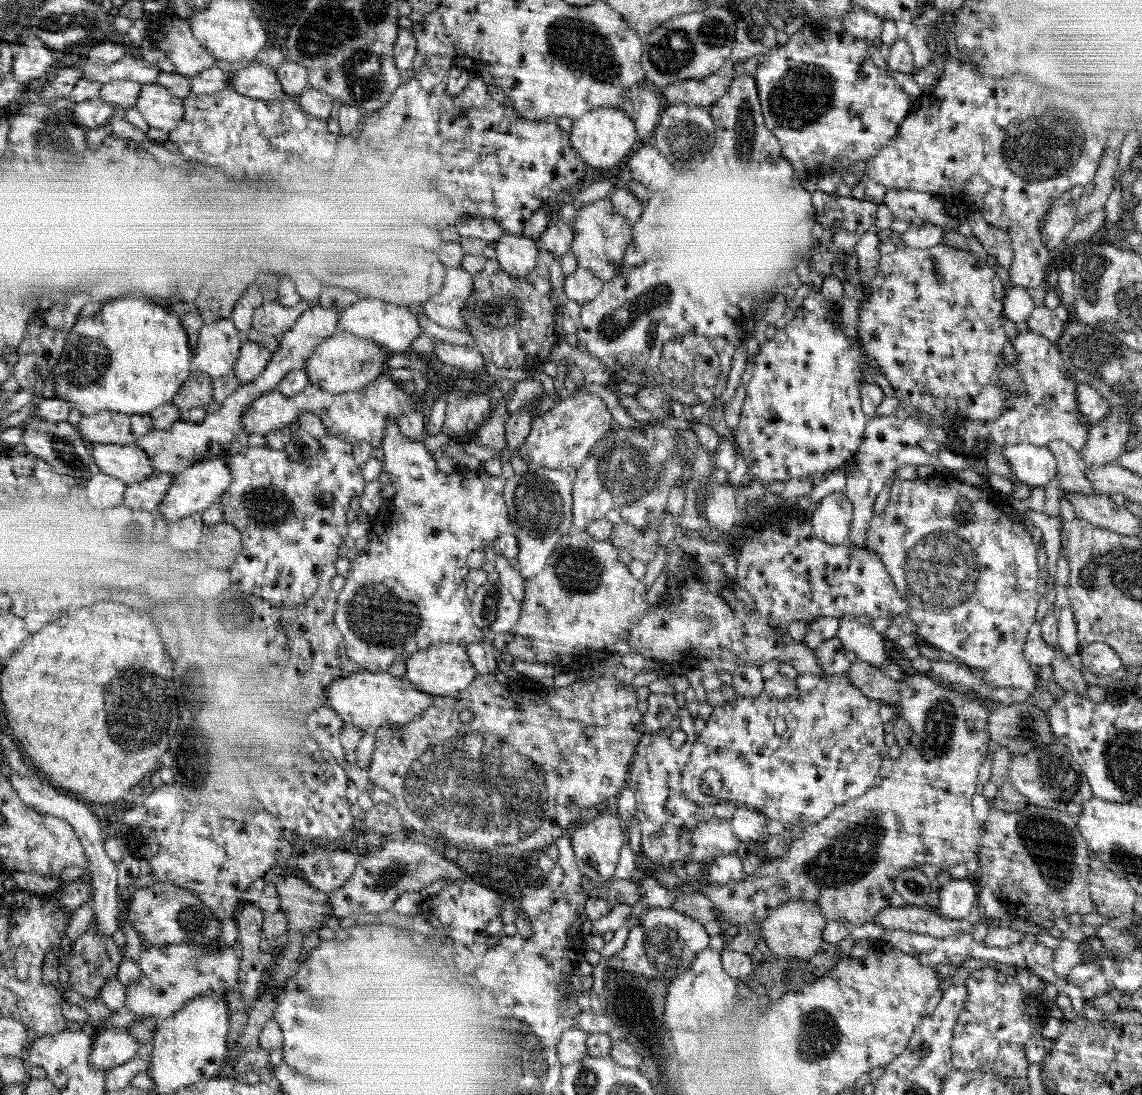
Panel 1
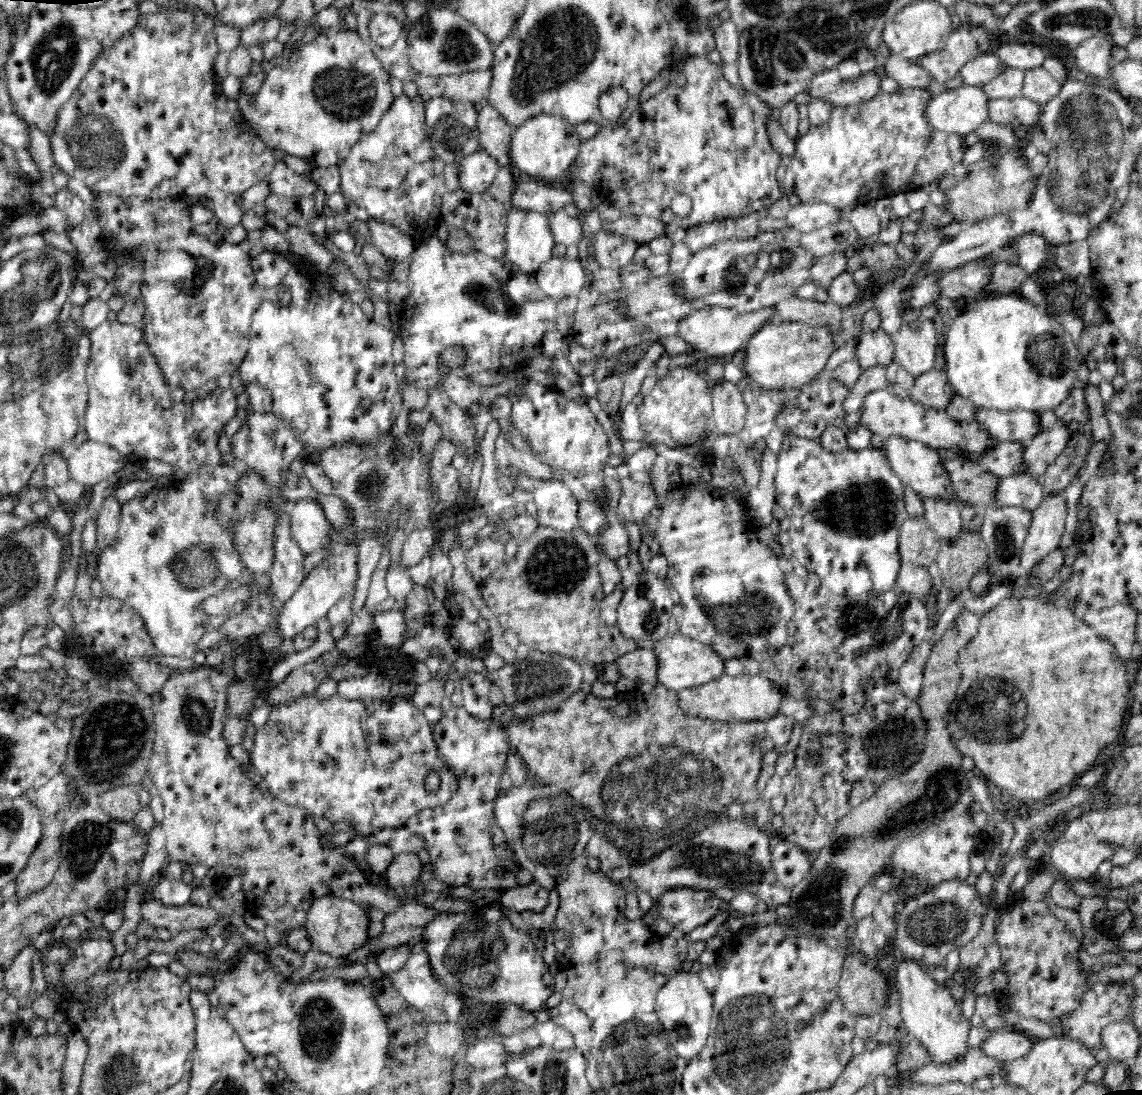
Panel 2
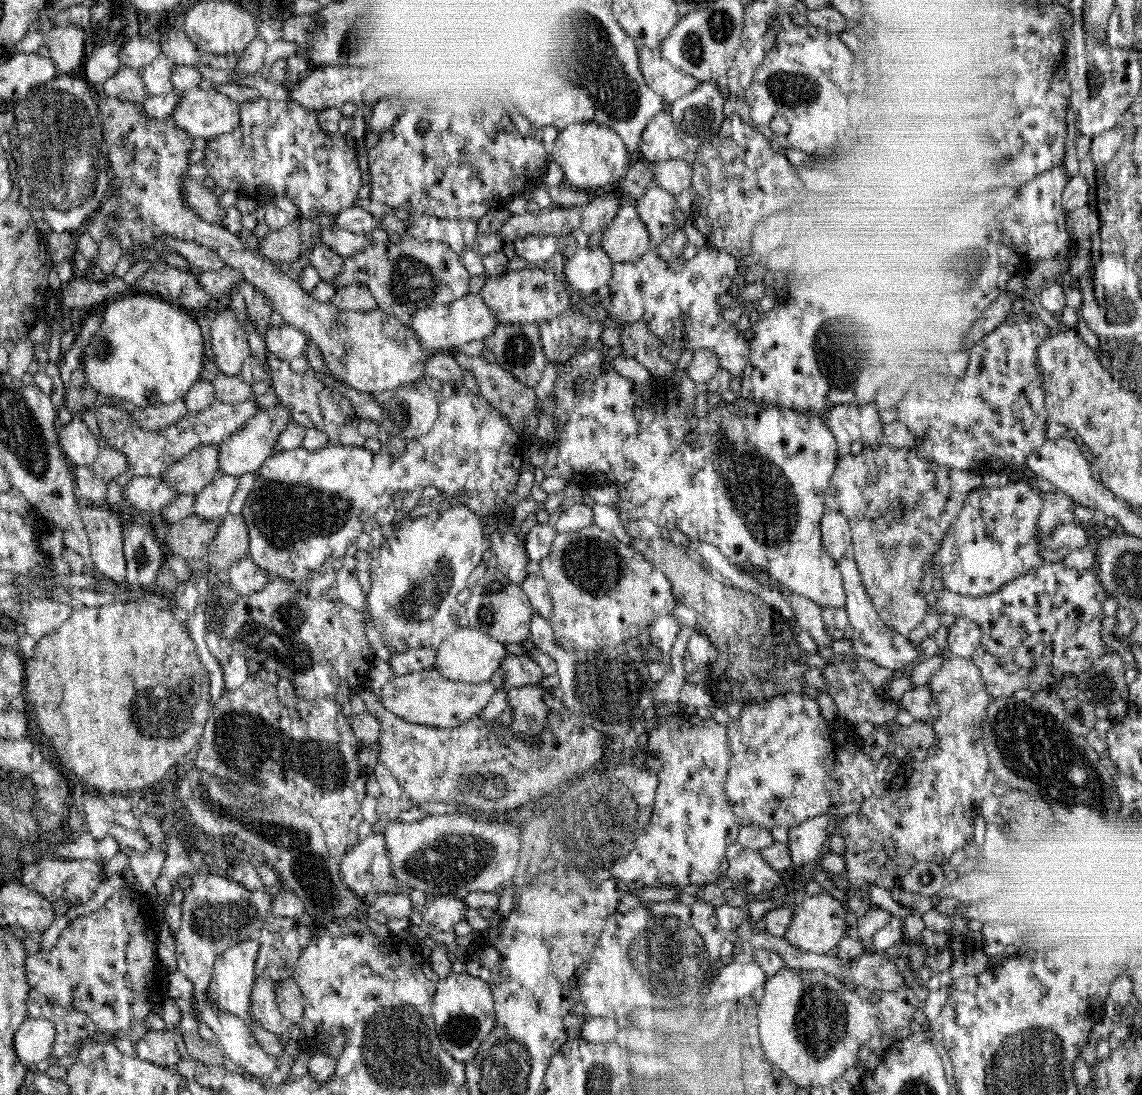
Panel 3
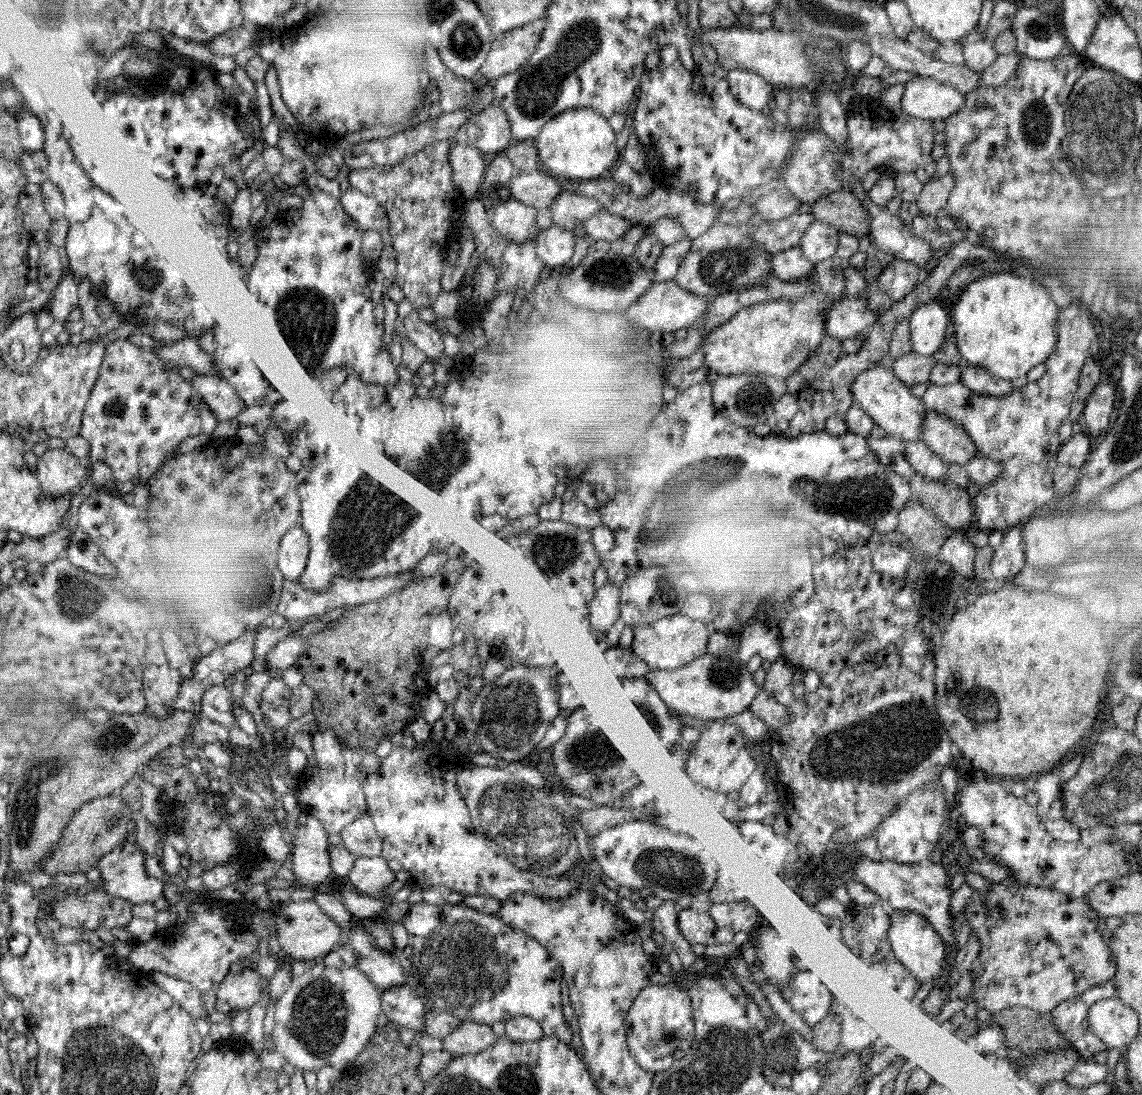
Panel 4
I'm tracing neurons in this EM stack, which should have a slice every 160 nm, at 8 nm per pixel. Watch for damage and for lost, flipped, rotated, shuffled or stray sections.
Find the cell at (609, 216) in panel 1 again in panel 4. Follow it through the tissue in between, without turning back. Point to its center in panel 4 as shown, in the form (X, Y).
(516, 222)

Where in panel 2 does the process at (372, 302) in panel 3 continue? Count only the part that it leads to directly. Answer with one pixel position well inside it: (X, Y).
(793, 309)

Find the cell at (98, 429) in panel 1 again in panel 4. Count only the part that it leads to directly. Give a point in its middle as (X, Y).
(979, 379)

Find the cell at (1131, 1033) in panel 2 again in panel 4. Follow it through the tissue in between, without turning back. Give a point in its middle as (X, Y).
(1114, 1022)

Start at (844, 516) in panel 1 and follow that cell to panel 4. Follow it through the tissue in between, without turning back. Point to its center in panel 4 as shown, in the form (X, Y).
(294, 552)

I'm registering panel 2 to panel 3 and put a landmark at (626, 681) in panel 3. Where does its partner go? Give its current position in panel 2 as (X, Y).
(515, 681)

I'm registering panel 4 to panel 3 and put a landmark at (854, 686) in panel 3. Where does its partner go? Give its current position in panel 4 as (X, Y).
(271, 701)

